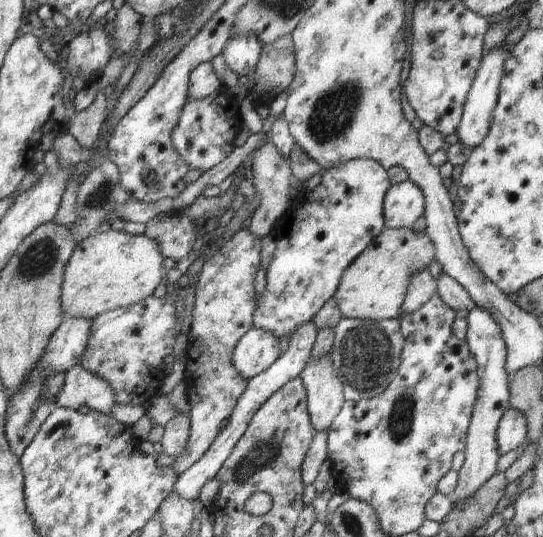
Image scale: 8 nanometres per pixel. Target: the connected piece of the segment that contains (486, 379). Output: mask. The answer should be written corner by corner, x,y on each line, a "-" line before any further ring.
475,306
473,310
469,310
466,321
467,337
465,340
475,362
477,362
479,390
477,390
477,400
473,404
473,415
463,448
464,464
458,471
457,487
451,494
451,500
454,504
463,504
497,471
500,458
496,440
497,428
503,414
511,408
509,403
509,400
511,400
509,378
507,370
505,370
507,350
497,320
481,306

